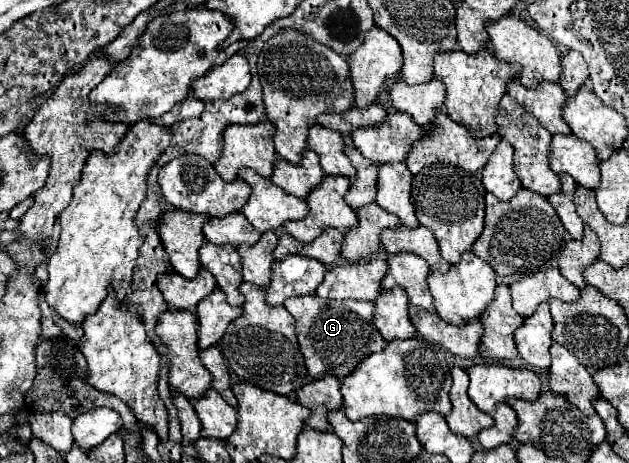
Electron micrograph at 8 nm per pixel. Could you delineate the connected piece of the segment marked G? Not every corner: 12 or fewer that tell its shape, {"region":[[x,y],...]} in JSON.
{"region":[[293,296],[305,368],[343,380],[385,340],[373,304]]}

